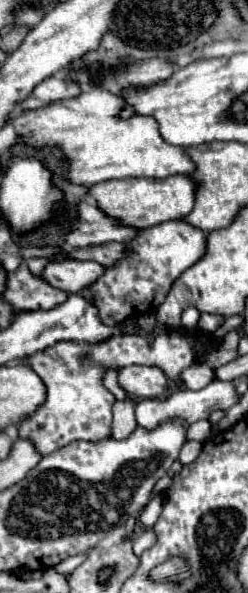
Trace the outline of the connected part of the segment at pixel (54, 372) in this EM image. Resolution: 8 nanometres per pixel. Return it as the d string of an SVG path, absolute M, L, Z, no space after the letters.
M162 328L154 338L146 338L142 334L116 334L98 344L88 342L58 342L42 352L24 358L44 382L46 400L38 410L16 424L18 438L30 440L38 454L46 456L54 450L70 444L72 440L102 440L110 436L112 422L112 404L114 396L102 386L102 376L108 368L124 368L132 364L148 364L158 366L166 372L166 376L178 382L178 374L198 360L198 352L204 348L212 348L216 342L212 336L194 332L186 334L184 330Z

